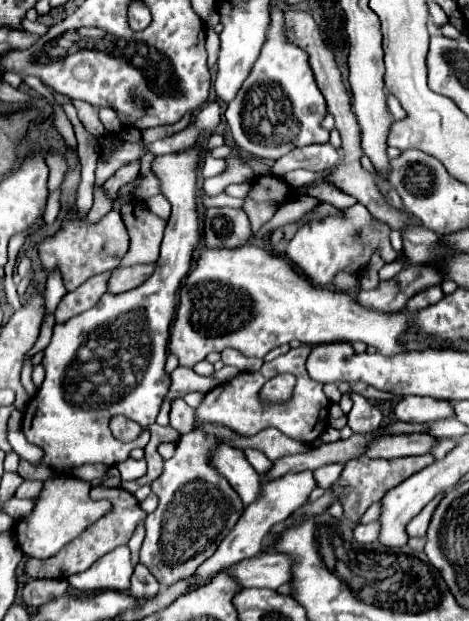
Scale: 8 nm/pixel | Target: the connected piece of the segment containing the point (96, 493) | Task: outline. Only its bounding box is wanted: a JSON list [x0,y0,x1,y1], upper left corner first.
[25,486,146,578]

